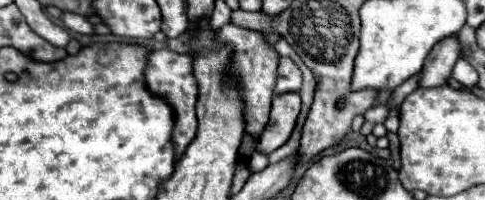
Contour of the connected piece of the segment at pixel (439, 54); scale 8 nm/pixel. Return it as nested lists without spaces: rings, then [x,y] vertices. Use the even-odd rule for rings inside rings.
[[[451,35],[435,45],[427,55],[427,61],[421,69],[421,87],[439,87],[445,85],[455,61],[461,57],[461,39]]]

